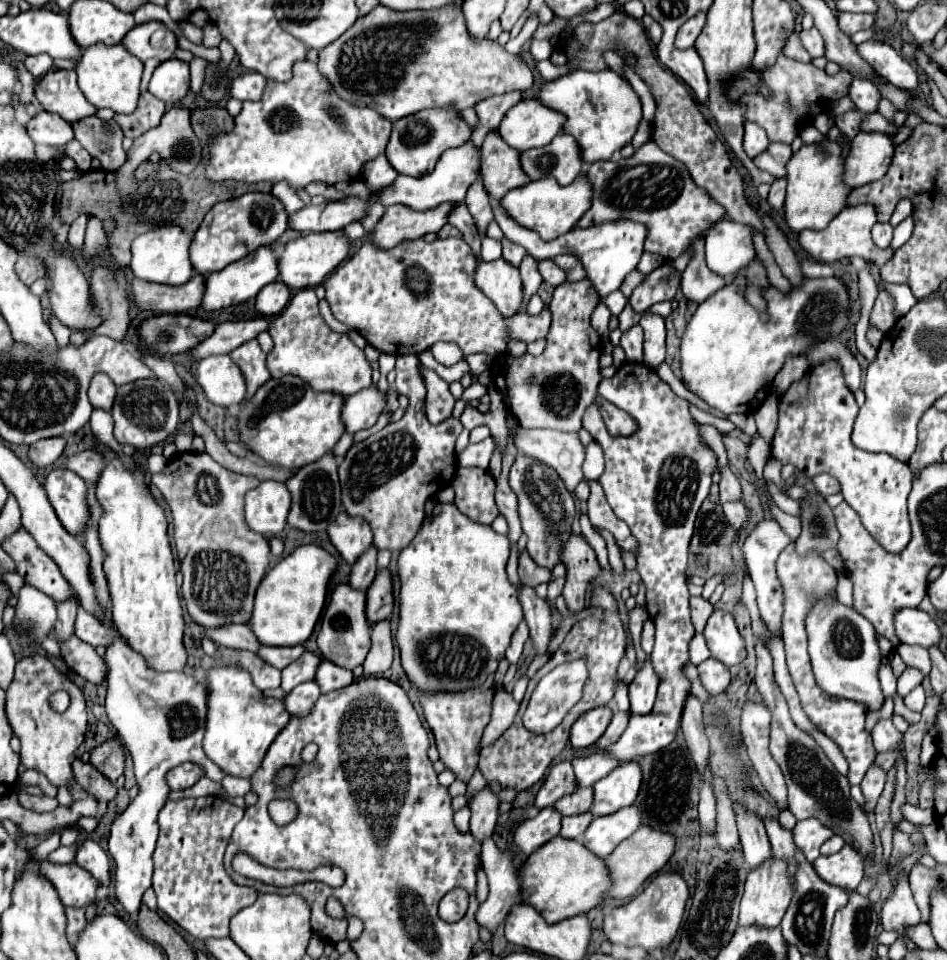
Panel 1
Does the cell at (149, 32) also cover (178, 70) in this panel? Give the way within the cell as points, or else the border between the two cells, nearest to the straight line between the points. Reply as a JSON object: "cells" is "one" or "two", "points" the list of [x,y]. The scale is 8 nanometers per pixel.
{"cells":"two","points":[[147,90],[156,67],[173,58]]}

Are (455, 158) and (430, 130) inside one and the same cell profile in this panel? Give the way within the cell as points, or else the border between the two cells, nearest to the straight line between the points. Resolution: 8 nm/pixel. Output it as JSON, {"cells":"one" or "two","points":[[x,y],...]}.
{"cells":"two","points":[[399,174],[409,175],[410,177],[428,175],[428,173],[434,171],[436,163],[444,151],[459,147],[471,140]]}

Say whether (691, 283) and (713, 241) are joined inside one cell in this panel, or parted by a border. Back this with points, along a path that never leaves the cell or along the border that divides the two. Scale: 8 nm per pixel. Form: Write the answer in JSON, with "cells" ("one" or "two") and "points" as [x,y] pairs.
{"cells":"two","points":[[702,237],[704,240],[705,260],[708,269],[710,269],[711,272],[716,273],[716,275],[721,275],[722,277],[725,277],[727,280]]}

